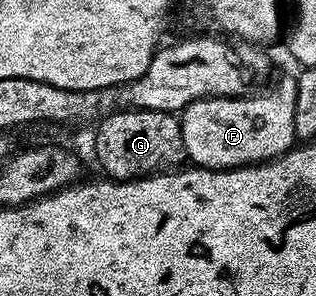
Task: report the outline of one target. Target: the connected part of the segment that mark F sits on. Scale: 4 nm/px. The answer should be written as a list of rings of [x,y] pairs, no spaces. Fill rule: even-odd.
[[[294,76],[283,77],[275,86],[272,87],[268,93],[263,93],[260,97],[256,95],[244,95],[241,97],[206,97],[200,101],[195,101],[192,105],[188,105],[183,110],[180,120],[181,135],[184,137],[184,151],[186,153],[186,160],[192,166],[200,169],[239,169],[242,165],[258,165],[261,161],[271,161],[275,157],[287,152],[296,144],[297,138],[294,129],[294,104],[297,101],[297,87],[298,83]]]

